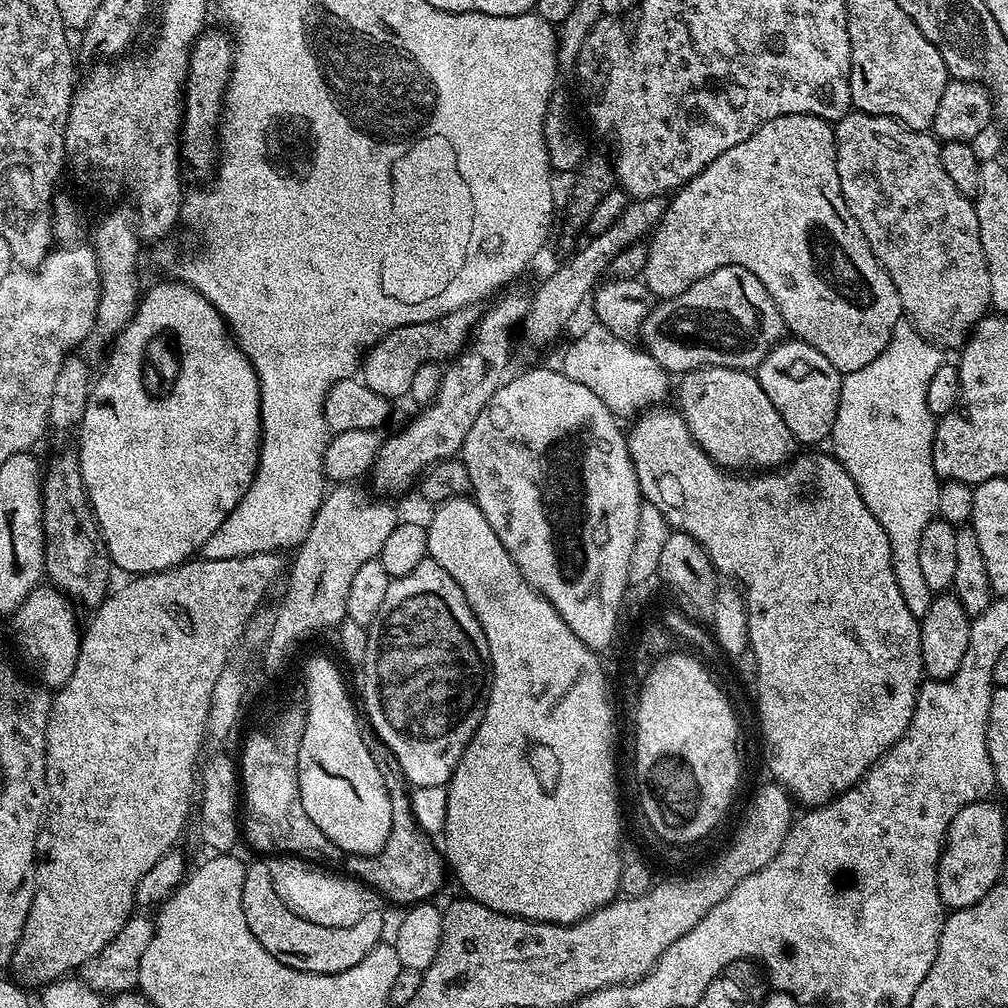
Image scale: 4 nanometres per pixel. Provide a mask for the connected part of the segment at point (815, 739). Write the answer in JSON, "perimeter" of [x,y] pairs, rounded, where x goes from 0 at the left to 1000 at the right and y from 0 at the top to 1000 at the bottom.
{"perimeter":[[[653,403],[648,407],[642,408],[640,411],[634,412],[630,419],[631,422],[627,425],[627,430],[622,430],[623,448],[627,452],[627,461],[631,464],[631,473],[635,479],[635,491],[642,499],[653,502],[653,506],[657,506],[657,510],[663,515],[664,521],[672,528],[683,528],[688,535],[695,540],[700,546],[700,550],[707,558],[715,558],[714,556],[722,556],[722,567],[730,576],[736,580],[736,586],[740,592],[742,600],[742,638],[744,645],[750,651],[750,674],[748,682],[750,682],[750,698],[754,701],[754,722],[758,725],[758,738],[762,741],[762,762],[766,765],[765,773],[769,777],[774,778],[782,785],[782,789],[786,791],[791,799],[799,798],[797,801],[802,804],[810,804],[814,800],[821,798],[824,794],[834,790],[840,782],[846,782],[861,766],[861,763],[881,745],[886,742],[890,736],[894,734],[901,721],[905,718],[905,709],[909,703],[909,688],[913,686],[915,678],[915,653],[913,652],[913,617],[910,611],[903,609],[903,605],[899,605],[899,597],[895,593],[895,585],[891,585],[891,577],[887,573],[887,562],[885,561],[885,547],[883,546],[883,538],[881,531],[876,522],[871,518],[871,514],[867,514],[867,510],[863,510],[863,506],[859,502],[859,498],[855,498],[855,494],[851,490],[851,482],[847,482],[847,474],[843,474],[843,470],[839,470],[837,463],[829,457],[829,453],[822,450],[820,447],[810,448],[813,446],[802,446],[799,452],[794,450],[787,451],[786,455],[781,460],[769,465],[758,466],[753,470],[727,470],[725,467],[719,466],[711,462],[708,457],[700,451],[692,442],[692,438],[685,431],[685,427],[681,423],[679,414],[675,412],[670,404],[659,405],[663,403]]]}

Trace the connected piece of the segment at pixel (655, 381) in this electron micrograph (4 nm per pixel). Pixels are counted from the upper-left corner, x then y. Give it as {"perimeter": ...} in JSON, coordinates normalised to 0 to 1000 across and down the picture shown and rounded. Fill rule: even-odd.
{"perimeter":[[[593,319],[588,320],[588,325],[581,326],[561,347],[558,368],[560,372],[564,373],[569,379],[581,383],[581,387],[585,387],[585,391],[589,391],[605,408],[615,415],[618,415],[618,413],[630,414],[632,411],[662,398],[659,396],[663,393],[665,370],[645,350],[639,348],[638,344],[617,335],[609,335],[609,331],[605,331],[605,327],[601,327]]]}

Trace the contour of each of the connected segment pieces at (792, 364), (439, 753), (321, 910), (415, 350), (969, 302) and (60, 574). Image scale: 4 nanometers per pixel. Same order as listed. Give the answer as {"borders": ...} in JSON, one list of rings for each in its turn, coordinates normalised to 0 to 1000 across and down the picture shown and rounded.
{"borders":[[[[779,335],[762,348],[760,355],[756,355],[754,362],[748,366],[748,372],[756,387],[760,387],[760,395],[768,399],[768,407],[776,411],[776,419],[780,419],[787,438],[794,439],[795,437],[802,440],[798,442],[810,442],[813,437],[820,438],[824,434],[827,415],[831,411],[835,370],[825,362],[823,355],[812,351],[812,347],[798,337]]],[[[422,554],[407,569],[395,571],[385,576],[383,593],[379,593],[379,602],[370,613],[368,619],[364,620],[365,636],[363,637],[362,655],[359,660],[361,666],[361,702],[365,705],[364,717],[369,725],[377,729],[377,734],[395,752],[397,763],[401,765],[401,772],[406,779],[413,782],[423,780],[441,780],[448,773],[450,764],[480,711],[480,705],[484,699],[484,689],[488,684],[488,654],[486,653],[486,641],[482,637],[482,629],[470,609],[470,605],[462,597],[454,577],[435,562],[428,554]]],[[[273,847],[274,849],[265,850],[263,857],[265,863],[267,864],[267,874],[271,879],[271,882],[276,886],[276,891],[280,895],[284,895],[288,899],[288,903],[292,903],[300,911],[304,911],[308,915],[312,915],[312,919],[331,919],[335,923],[343,923],[344,921],[350,921],[355,914],[362,912],[366,907],[367,903],[370,903],[371,899],[372,905],[378,904],[379,901],[379,890],[376,885],[370,883],[370,881],[365,881],[358,873],[350,873],[348,868],[341,867],[341,869],[336,869],[333,865],[325,865],[329,863],[322,863],[320,860],[314,859],[313,856],[307,855],[305,853],[300,853],[292,849],[287,849],[285,847]]],[[[472,304],[456,306],[434,317],[418,321],[404,321],[378,332],[359,353],[359,376],[371,391],[392,395],[410,388],[409,380],[415,363],[426,359],[444,359],[455,351],[464,340],[469,325],[478,313]]],[[[852,109],[842,110],[841,114],[828,120],[827,130],[829,132],[829,168],[837,199],[843,212],[847,212],[847,220],[851,220],[867,256],[871,256],[879,272],[883,272],[883,280],[887,280],[887,288],[891,288],[896,313],[904,317],[916,337],[921,337],[934,347],[951,346],[960,336],[969,319],[981,313],[984,300],[982,272],[978,264],[978,256],[974,252],[974,240],[970,236],[970,212],[967,201],[957,191],[952,190],[950,185],[946,185],[946,181],[942,181],[942,173],[938,173],[938,165],[935,165],[934,144],[929,136],[921,131],[909,131],[905,127],[898,127],[896,123],[884,119],[881,115],[864,115],[862,111]]],[[[74,447],[63,448],[61,452],[56,452],[52,456],[52,461],[47,461],[46,467],[42,472],[42,491],[44,494],[44,566],[51,582],[61,586],[67,592],[68,596],[76,597],[80,595],[81,598],[87,602],[87,605],[94,604],[100,597],[103,596],[104,591],[108,590],[109,582],[107,583],[107,563],[109,564],[109,557],[107,555],[107,543],[103,541],[103,536],[99,533],[99,523],[95,521],[95,511],[91,508],[91,500],[87,497],[87,487],[81,478],[81,466],[79,465],[79,454]]]]}

